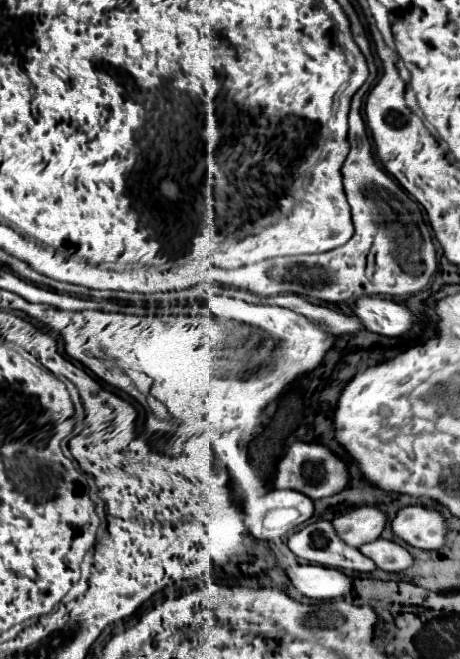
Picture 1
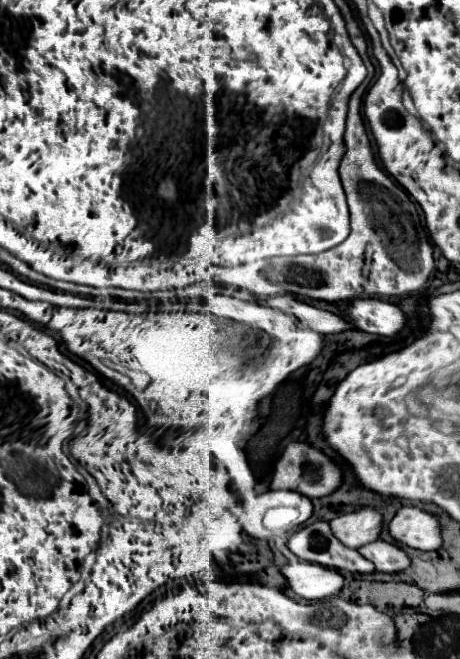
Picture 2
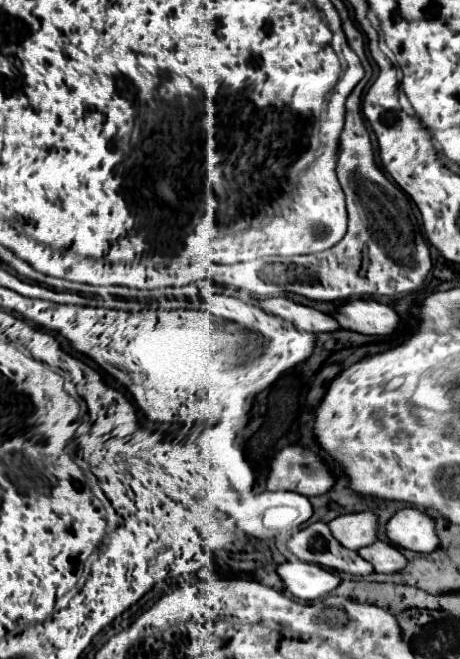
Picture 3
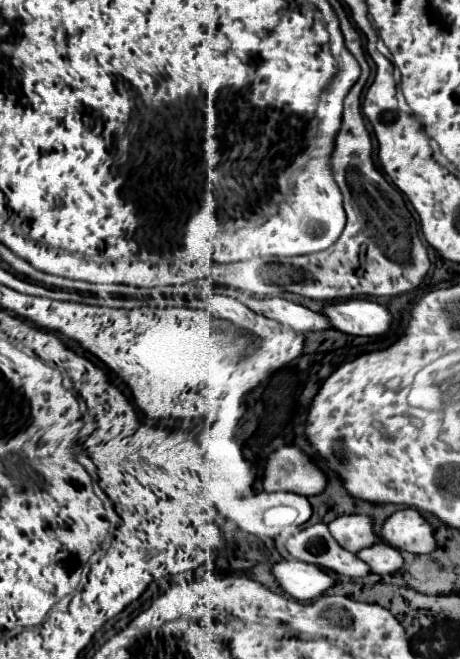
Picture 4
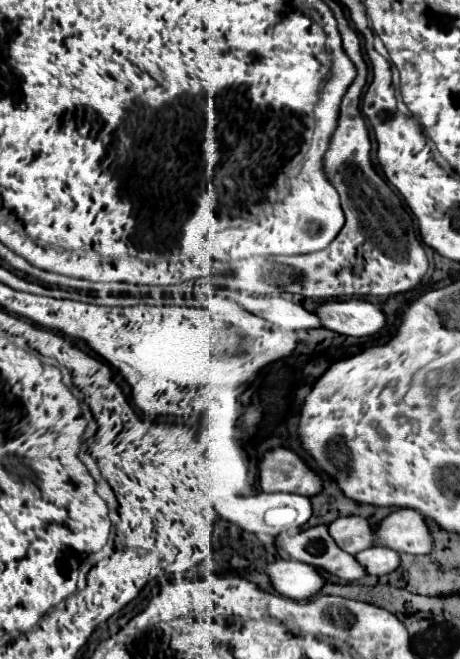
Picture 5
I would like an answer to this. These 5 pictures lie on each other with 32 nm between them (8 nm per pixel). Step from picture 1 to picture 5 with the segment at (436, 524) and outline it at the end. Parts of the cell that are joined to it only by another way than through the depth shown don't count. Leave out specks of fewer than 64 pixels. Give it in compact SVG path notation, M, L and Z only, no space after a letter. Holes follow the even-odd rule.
M402 508L386 516L376 532L374 544L408 554L430 554L434 540L420 512Z

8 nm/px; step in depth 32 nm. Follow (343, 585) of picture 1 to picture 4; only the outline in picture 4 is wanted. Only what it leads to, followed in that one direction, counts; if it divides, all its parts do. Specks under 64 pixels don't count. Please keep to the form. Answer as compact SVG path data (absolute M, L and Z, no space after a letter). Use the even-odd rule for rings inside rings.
M284 560L272 568L282 590L298 600L316 600L336 584L328 572L300 560Z

